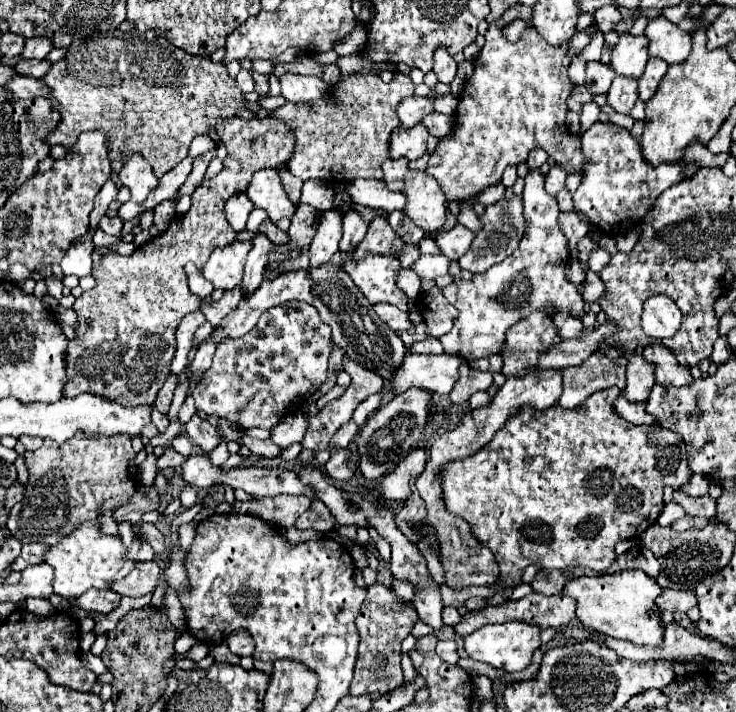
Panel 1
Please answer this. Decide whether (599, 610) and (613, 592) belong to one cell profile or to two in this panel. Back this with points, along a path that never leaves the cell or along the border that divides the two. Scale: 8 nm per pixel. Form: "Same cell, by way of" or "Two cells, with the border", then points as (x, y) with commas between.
Same cell, by way of (600, 610)

